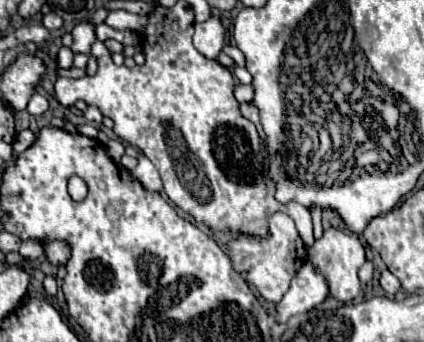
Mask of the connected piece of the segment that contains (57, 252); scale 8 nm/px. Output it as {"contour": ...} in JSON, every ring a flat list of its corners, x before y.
{"contour":[[52,241,46,247,46,255,52,265,66,265,66,261,70,259,70,245,66,245,66,241]]}

